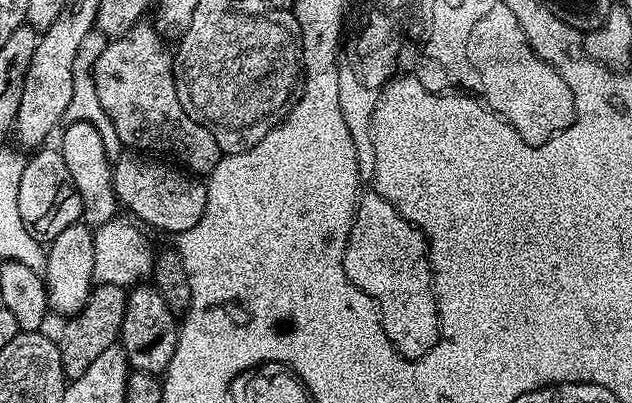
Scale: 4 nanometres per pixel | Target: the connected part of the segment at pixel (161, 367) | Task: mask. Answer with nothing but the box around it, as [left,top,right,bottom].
[119,282,180,376]

